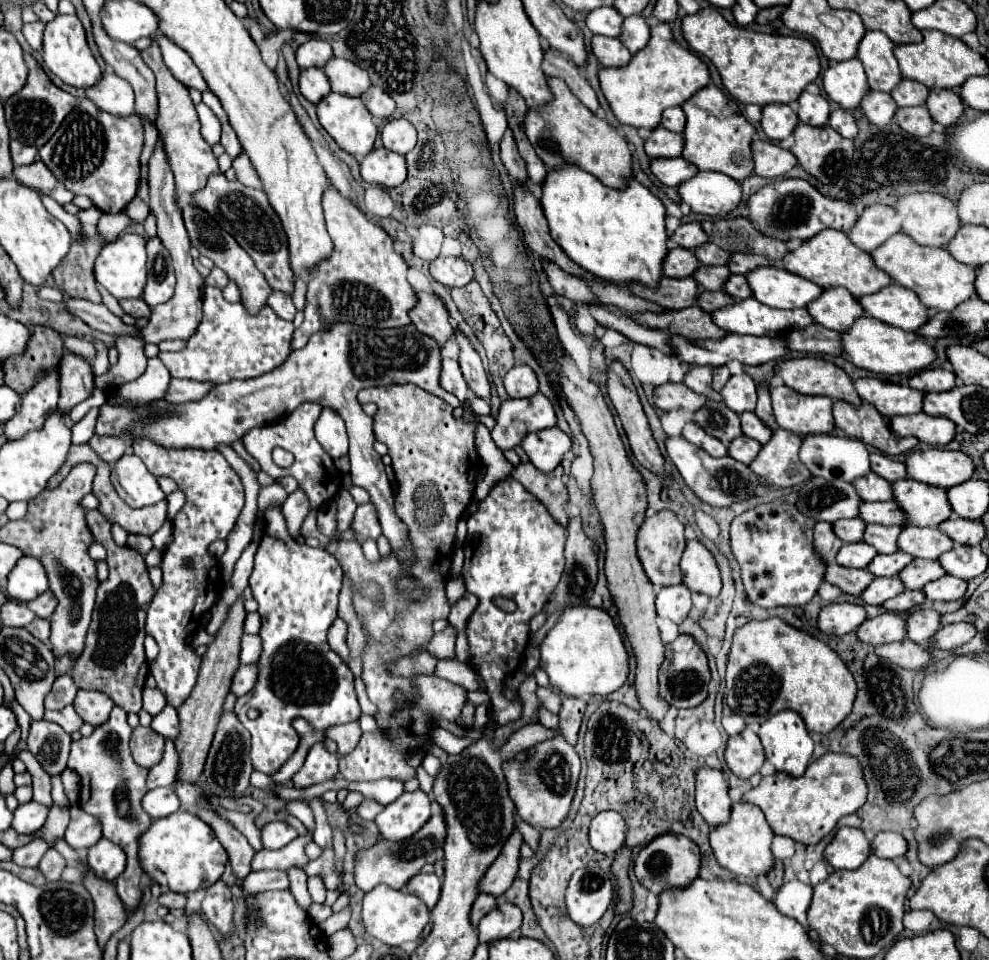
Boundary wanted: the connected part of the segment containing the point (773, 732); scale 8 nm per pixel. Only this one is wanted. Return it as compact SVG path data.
M785 709L769 717L759 729L759 739L767 761L773 763L777 771L793 777L805 773L805 767L813 755L813 741L797 711Z

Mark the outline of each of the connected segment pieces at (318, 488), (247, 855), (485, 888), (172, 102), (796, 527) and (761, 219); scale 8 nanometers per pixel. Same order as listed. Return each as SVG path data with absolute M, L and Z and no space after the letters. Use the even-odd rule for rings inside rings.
M305 401L301 403L301 407L297 407L291 415L287 415L285 419L277 421L277 423L271 423L271 425L263 425L263 427L255 427L251 429L245 437L243 437L243 445L247 449L247 453L251 453L261 469L277 479L277 477L295 477L297 483L299 483L299 489L309 497L309 507L311 509L319 509L323 507L329 499L333 499L339 489L341 489L341 473L335 469L333 465L333 459L331 455L327 455L327 451L323 451L323 447L319 447L315 435L313 435L313 425L317 421L321 413L321 405L319 403L311 403L311 401ZM275 447L283 447L285 451L291 451L295 455L295 463L287 469L281 469L273 463L271 459L271 453Z
M201 809L201 811L197 811L197 817L201 817L207 825L211 825L215 835L219 837L221 845L229 853L229 861L231 861L235 877L247 877L253 871L251 859L255 855L247 837L243 833L239 833L235 827L231 827L227 821L223 821L219 815L215 815L213 811Z
M515 827L511 837L507 839L503 851L495 859L495 863L487 869L487 875L483 877L481 883L481 893L491 893L491 895L503 895L507 887L515 881L515 875L519 871L519 861L521 861L521 845L523 845L523 835Z
M155 43L143 51L143 61L157 77L159 107L157 107L157 121L155 123L157 123L159 139L161 139L163 149L167 153L169 169L173 171L173 177L175 177L175 199L179 201L181 197L191 197L191 195L199 193L203 189L203 185L207 183L207 179L211 175L219 173L217 157L213 155L211 147L207 145L207 141L199 133L199 117L197 117L195 105L189 99L187 87L183 83L179 83L171 75L171 71L165 67L165 63L161 59L161 51Z
M789 503L757 505L731 523L731 551L741 567L741 579L751 603L759 607L803 607L825 581L827 563L813 549L815 519Z
M783 179L769 183L749 199L747 207L749 219L755 223L757 229L763 231L763 235L771 235L783 241L811 239L821 229L839 229L849 233L855 221L859 219L859 213L853 203L823 197L813 185L803 179Z

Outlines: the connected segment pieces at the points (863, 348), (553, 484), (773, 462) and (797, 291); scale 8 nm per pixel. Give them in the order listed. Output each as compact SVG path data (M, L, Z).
M867 315L857 319L855 325L847 329L847 333L843 333L843 349L845 349L845 357L851 363L855 363L855 367L881 375L917 373L921 369L931 367L931 363L937 359L935 347L925 337L913 331L891 327L889 323L879 323L879 319L871 319Z
M521 463L511 473L513 479L517 479L529 493L533 493L547 507L549 515L561 527L567 527L569 517L565 511L565 503L567 503L569 495L567 495L567 487L561 481L561 475L563 475L561 465L551 473L543 473L539 469L535 469L531 463Z
M777 429L771 441L763 445L763 449L749 467L769 487L801 485L811 477L811 473L799 459L799 447L801 447L799 435L785 429Z
M759 267L759 271L747 275L747 281L751 283L755 299L775 309L807 307L823 293L817 283L775 267Z

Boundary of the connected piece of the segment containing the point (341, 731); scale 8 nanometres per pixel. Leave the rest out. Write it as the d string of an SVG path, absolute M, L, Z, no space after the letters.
M353 721L353 723L347 723L347 725L329 727L329 729L325 731L325 737L337 741L337 745L339 745L337 755L341 757L341 755L349 753L351 749L355 749L355 745L359 743L359 737L361 737L361 729L359 729L357 721Z

